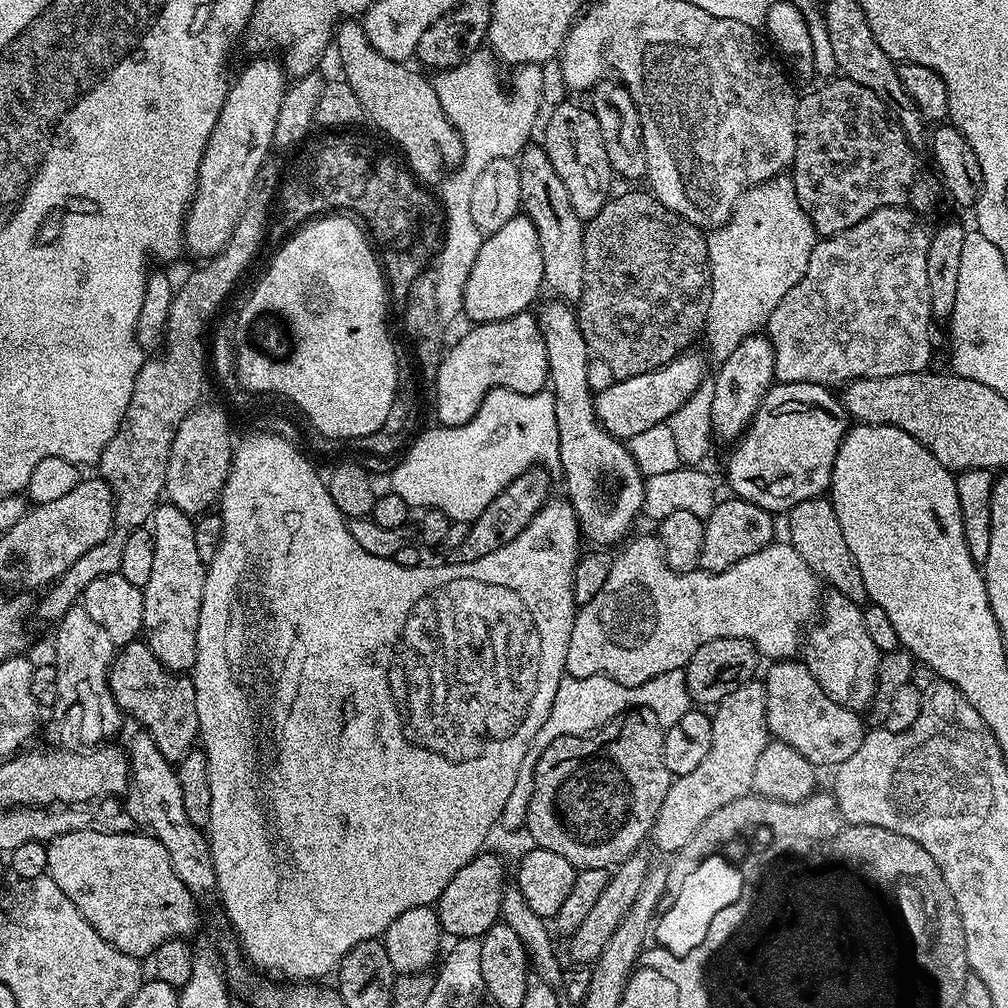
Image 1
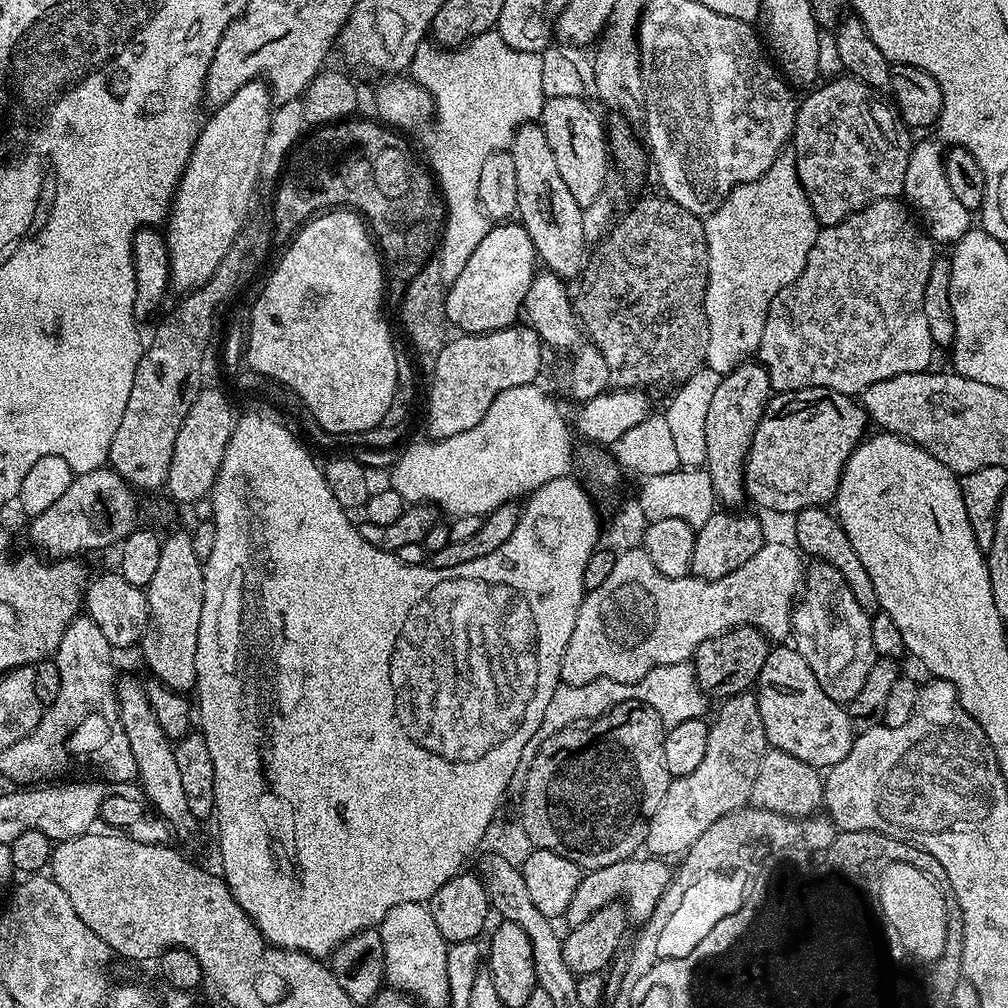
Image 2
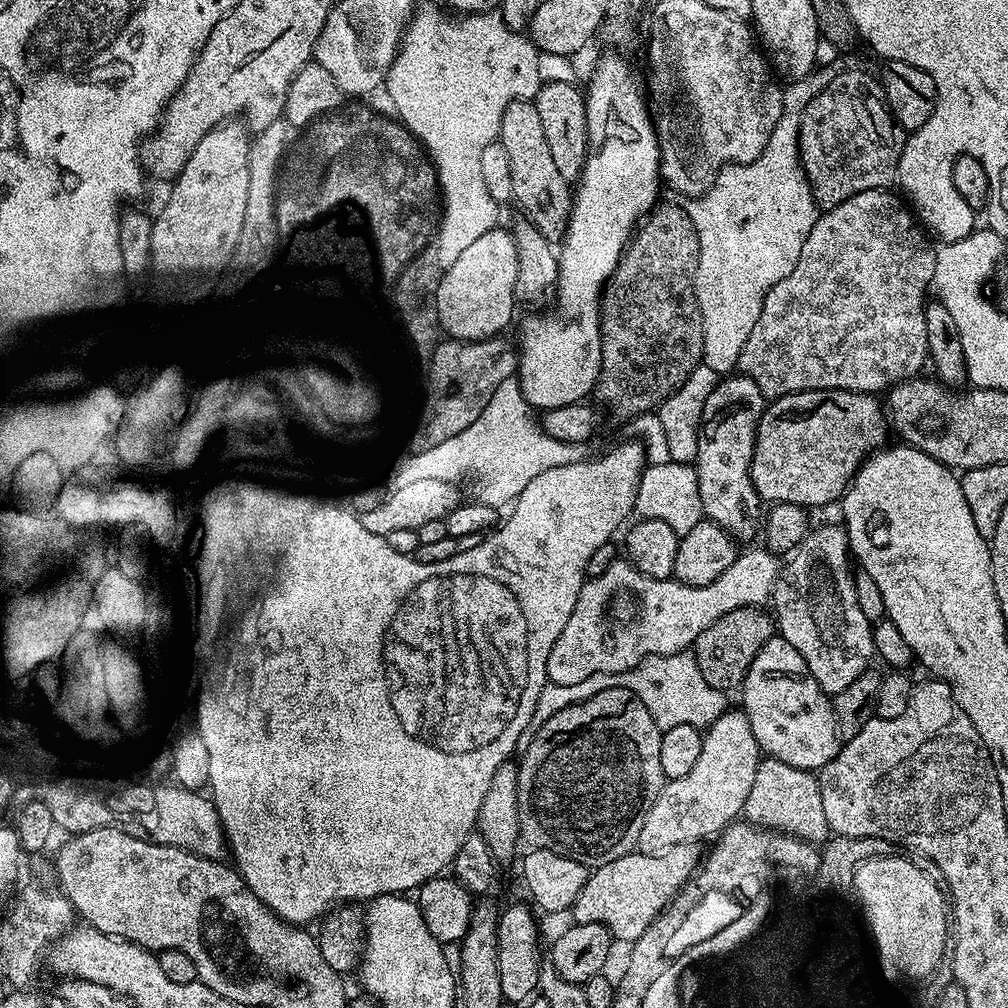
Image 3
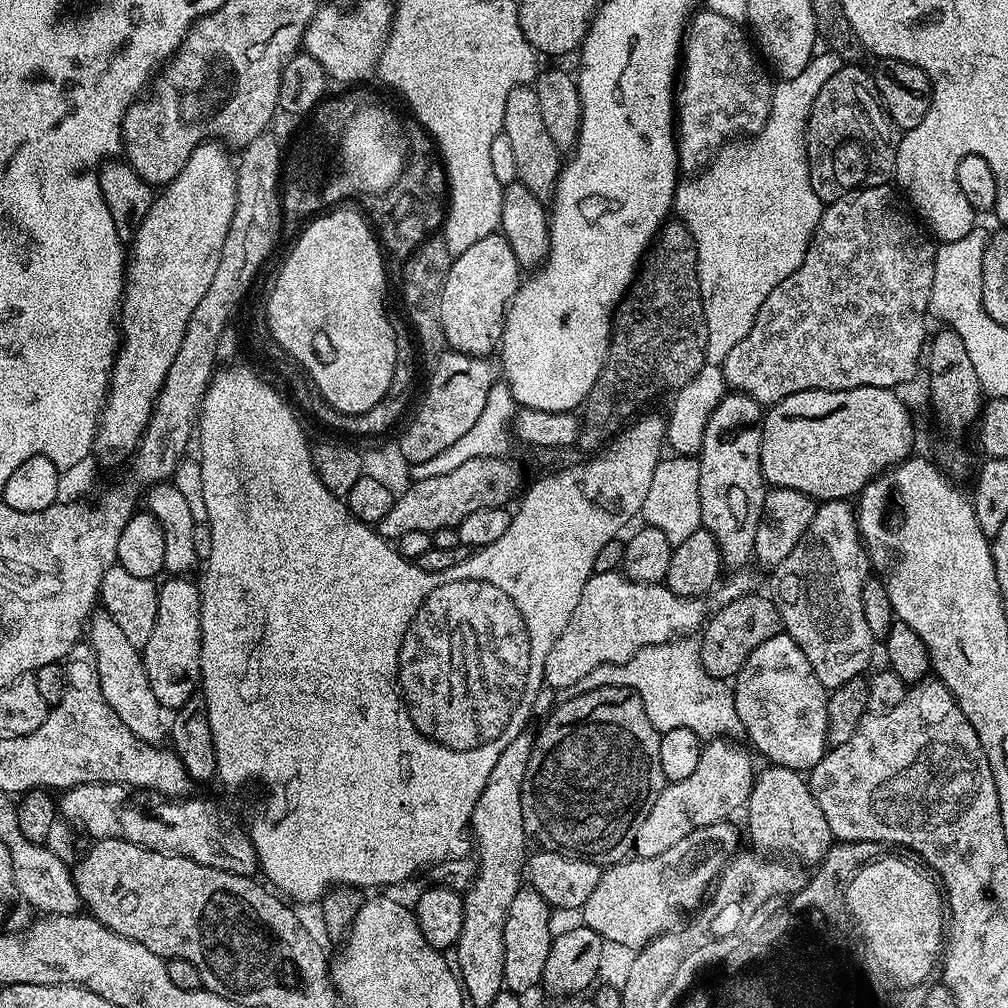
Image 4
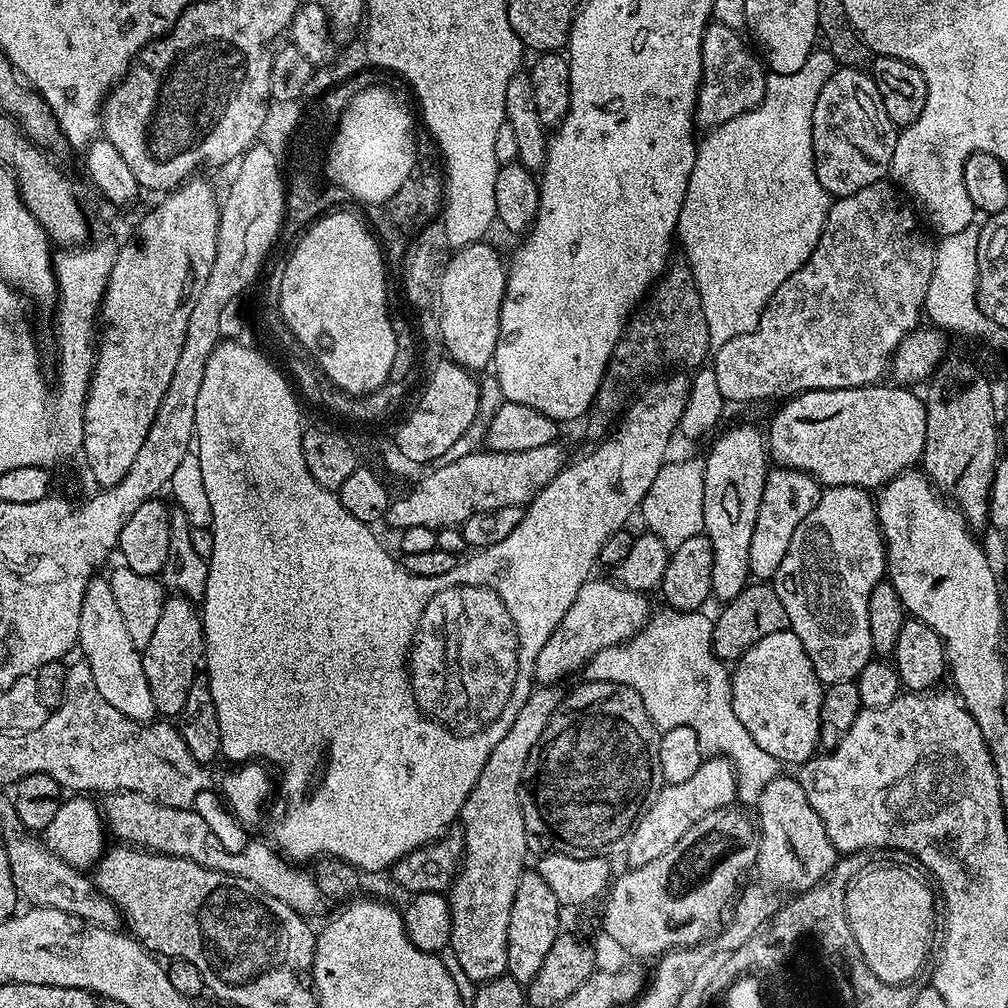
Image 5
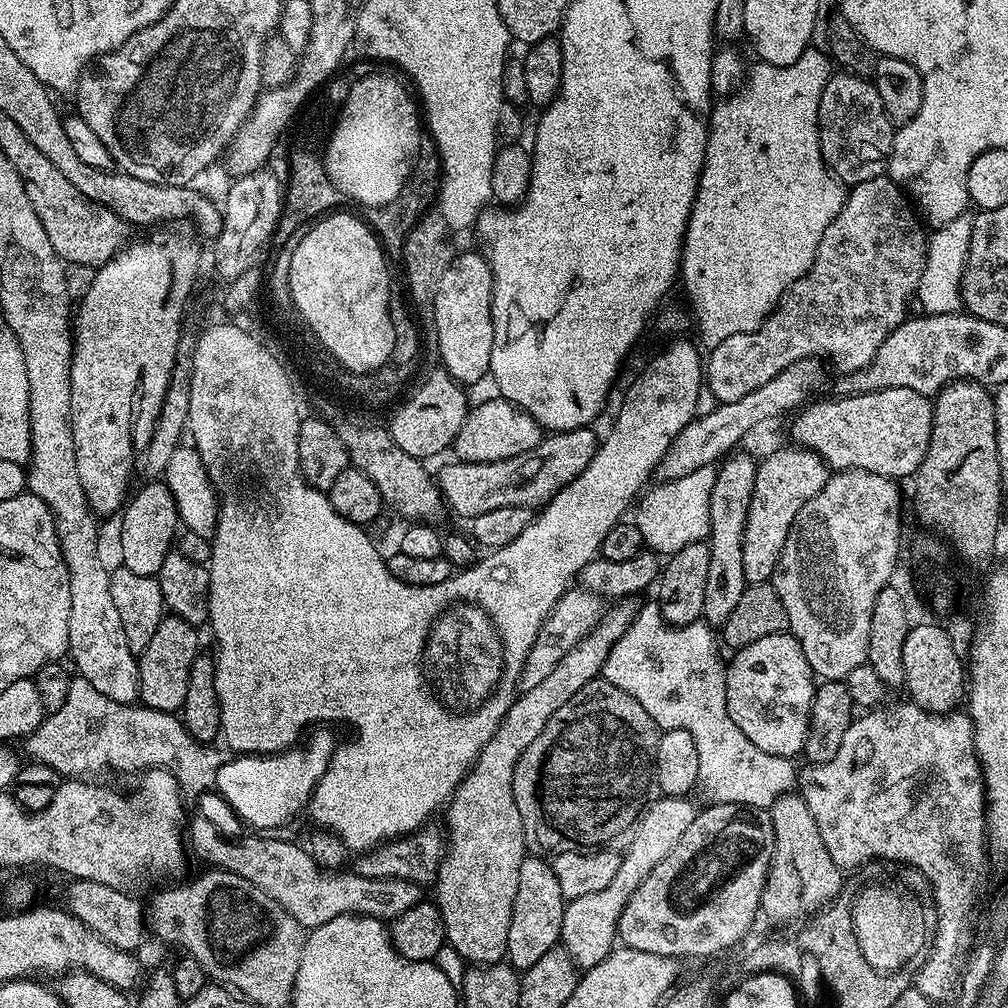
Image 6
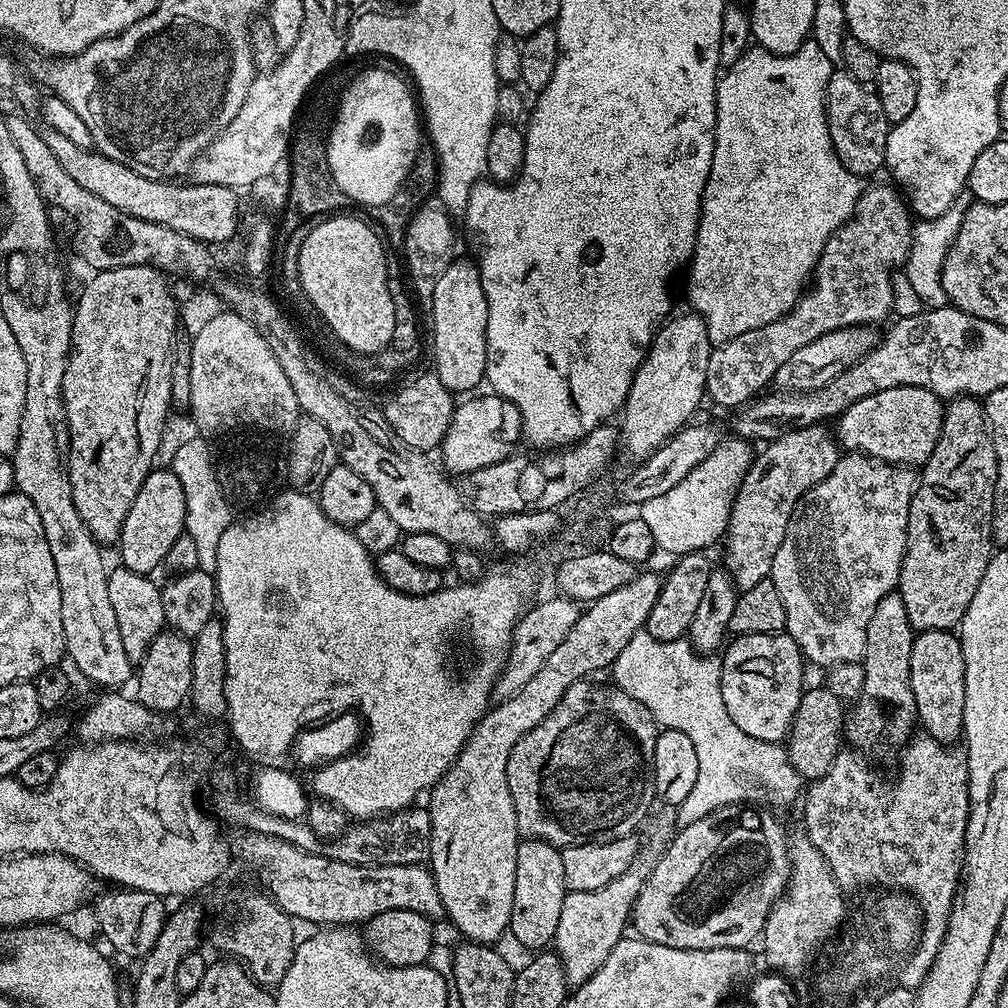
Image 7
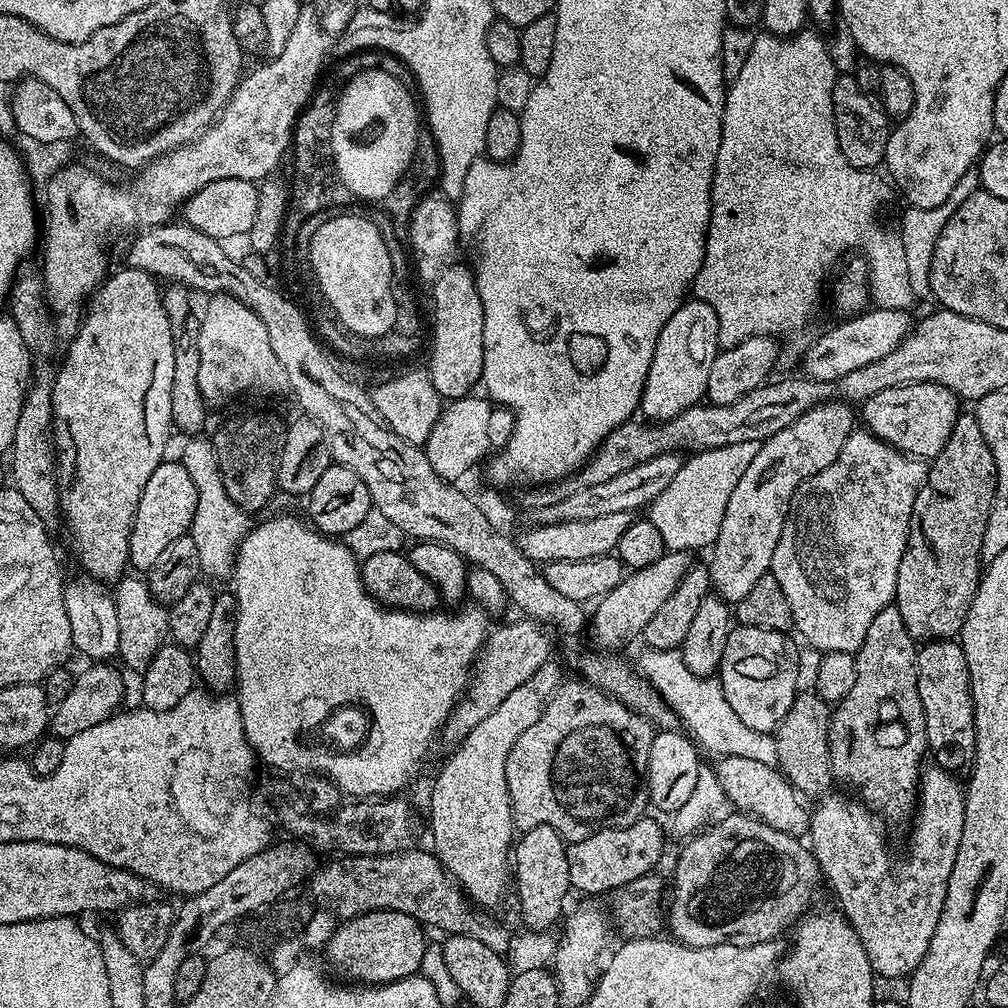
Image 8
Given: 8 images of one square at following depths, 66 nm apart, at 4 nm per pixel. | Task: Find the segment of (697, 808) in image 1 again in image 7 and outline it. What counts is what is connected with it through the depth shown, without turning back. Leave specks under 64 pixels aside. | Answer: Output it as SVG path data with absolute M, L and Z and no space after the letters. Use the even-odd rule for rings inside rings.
M656 832L636 853L636 860L630 867L598 890L585 892L569 891L562 902L562 915L558 917L558 930L554 941L554 951L560 957L564 973L573 989L581 988L600 969L602 962L610 958L610 950L624 939L630 924L632 907L636 895L650 878L654 866L663 856L666 836ZM625 928L625 929L624 929Z

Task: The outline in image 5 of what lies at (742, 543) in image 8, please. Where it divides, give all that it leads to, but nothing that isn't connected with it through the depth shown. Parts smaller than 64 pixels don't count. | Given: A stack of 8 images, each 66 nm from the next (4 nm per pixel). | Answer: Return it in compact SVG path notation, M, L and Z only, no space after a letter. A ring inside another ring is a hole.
M783 466L773 467L769 471L762 490L758 522L754 526L754 535L750 537L750 570L757 581L768 582L775 576L778 566L782 566L782 558L786 558L786 550L790 550L794 530L798 530L802 518L814 510L821 491L816 479L804 472Z

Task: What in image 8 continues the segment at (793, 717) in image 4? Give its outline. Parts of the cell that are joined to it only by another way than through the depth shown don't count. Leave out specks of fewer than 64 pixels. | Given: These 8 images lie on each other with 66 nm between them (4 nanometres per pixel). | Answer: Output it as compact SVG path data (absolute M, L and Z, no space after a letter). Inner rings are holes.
M736 626L726 638L726 650L722 650L722 662L718 669L720 685L726 702L730 702L730 710L734 710L734 714L738 714L738 718L742 718L742 722L750 726L750 730L775 733L794 702L798 691L796 683L800 680L800 652L796 649L797 641L792 641L790 637L788 632Z

